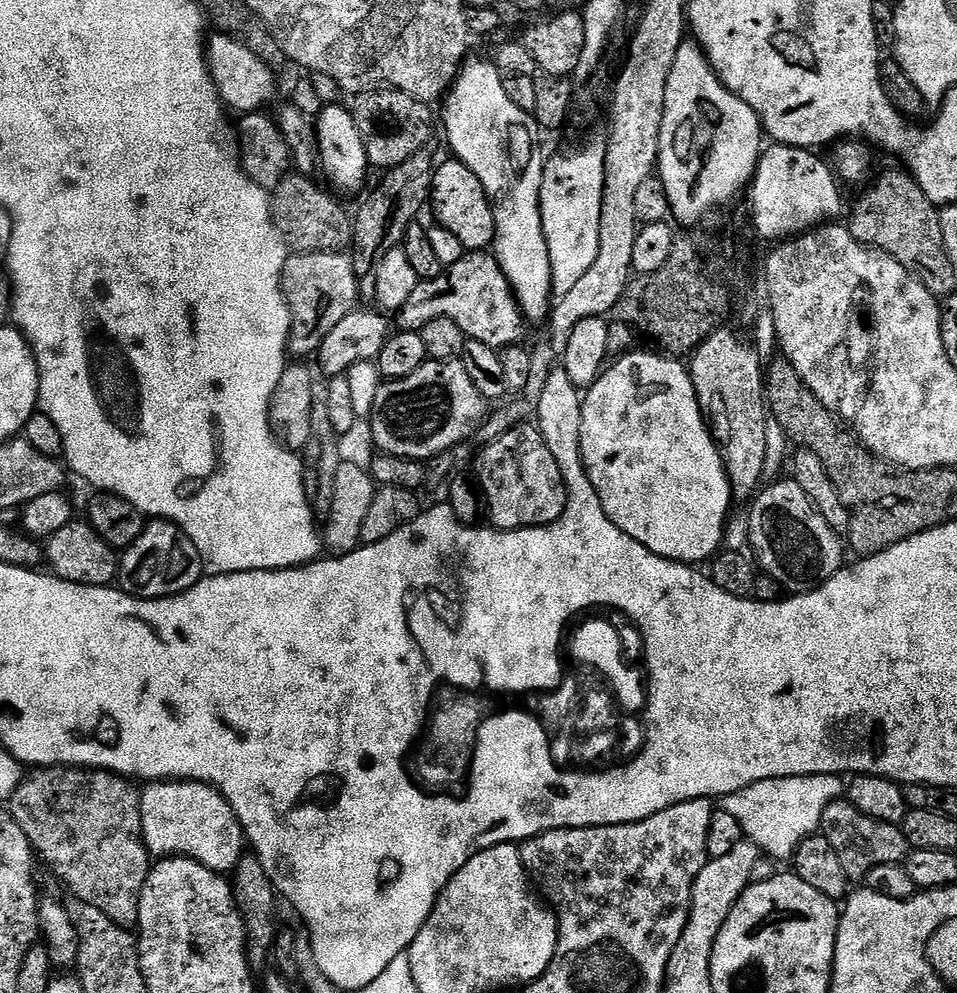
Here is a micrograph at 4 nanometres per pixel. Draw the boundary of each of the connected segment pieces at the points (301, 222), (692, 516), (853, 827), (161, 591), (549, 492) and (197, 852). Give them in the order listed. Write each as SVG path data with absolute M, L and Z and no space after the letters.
M290 174L274 190L271 197L272 219L293 253L339 252L350 244L350 216L340 212L340 204L331 200L307 175Z
M632 352L621 358L617 364L609 363L601 372L600 377L592 383L583 397L582 430L580 431L580 457L584 459L584 469L602 502L602 510L634 542L646 546L655 556L667 560L676 560L679 564L700 566L700 563L711 561L721 551L720 543L724 540L724 527L728 524L728 511L734 505L732 483L728 480L728 471L724 469L724 459L720 457L720 449L713 440L706 417L700 407L700 399L696 397L696 388L692 384L692 373L684 368L679 359L669 358L656 352Z
M846 798L830 802L822 814L819 831L833 846L849 881L863 881L876 866L903 865L907 861L910 845L903 827L899 824L878 822L878 818L870 818L862 814Z
M153 519L145 523L144 532L120 556L118 584L129 596L145 600L163 600L165 596L177 596L188 592L205 575L206 565L198 546L190 542L177 524L170 520Z
M523 423L496 441L483 445L479 451L475 479L486 501L486 516L492 519L489 520L491 527L502 532L544 528L566 510L568 486L560 463L554 458L550 446L546 446L539 427Z
M157 780L149 783L140 794L142 810L142 834L144 845L156 858L188 856L202 866L221 874L228 874L235 869L241 856L246 852L246 837L240 819L234 814L230 802L211 784L202 784L198 780Z

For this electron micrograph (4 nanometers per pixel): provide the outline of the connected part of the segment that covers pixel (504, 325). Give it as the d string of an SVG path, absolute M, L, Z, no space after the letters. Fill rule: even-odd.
M484 250L469 251L460 261L445 267L444 273L438 278L419 281L414 294L410 294L410 298L406 298L406 302L398 309L398 316L399 327L406 332L419 332L427 324L434 322L434 318L450 318L464 331L467 339L477 340L497 350L519 345L523 341L520 339L524 336L524 324L526 325L526 317L516 302L516 295L508 285L506 274L500 269L495 255Z

